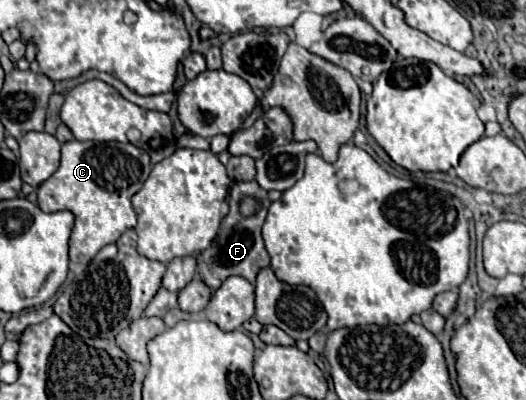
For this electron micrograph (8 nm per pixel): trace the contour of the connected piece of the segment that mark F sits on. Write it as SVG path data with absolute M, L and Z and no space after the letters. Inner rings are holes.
M238 182L240 186L234 186L232 188L232 194L230 194L230 212L228 216L222 220L220 224L220 230L214 238L214 242L198 256L198 274L202 278L204 284L208 284L210 288L218 288L226 278L230 276L242 276L246 278L250 284L256 282L256 276L262 268L268 268L270 266L270 256L264 248L264 242L262 242L262 236L260 236L260 228L264 224L264 218L266 218L266 208L270 206L270 200L268 200L268 192L264 192L258 184L254 182ZM244 194L250 194L250 196L256 196L260 202L262 202L262 210L252 216L252 218L242 218L240 212L238 212L238 200L240 196Z

